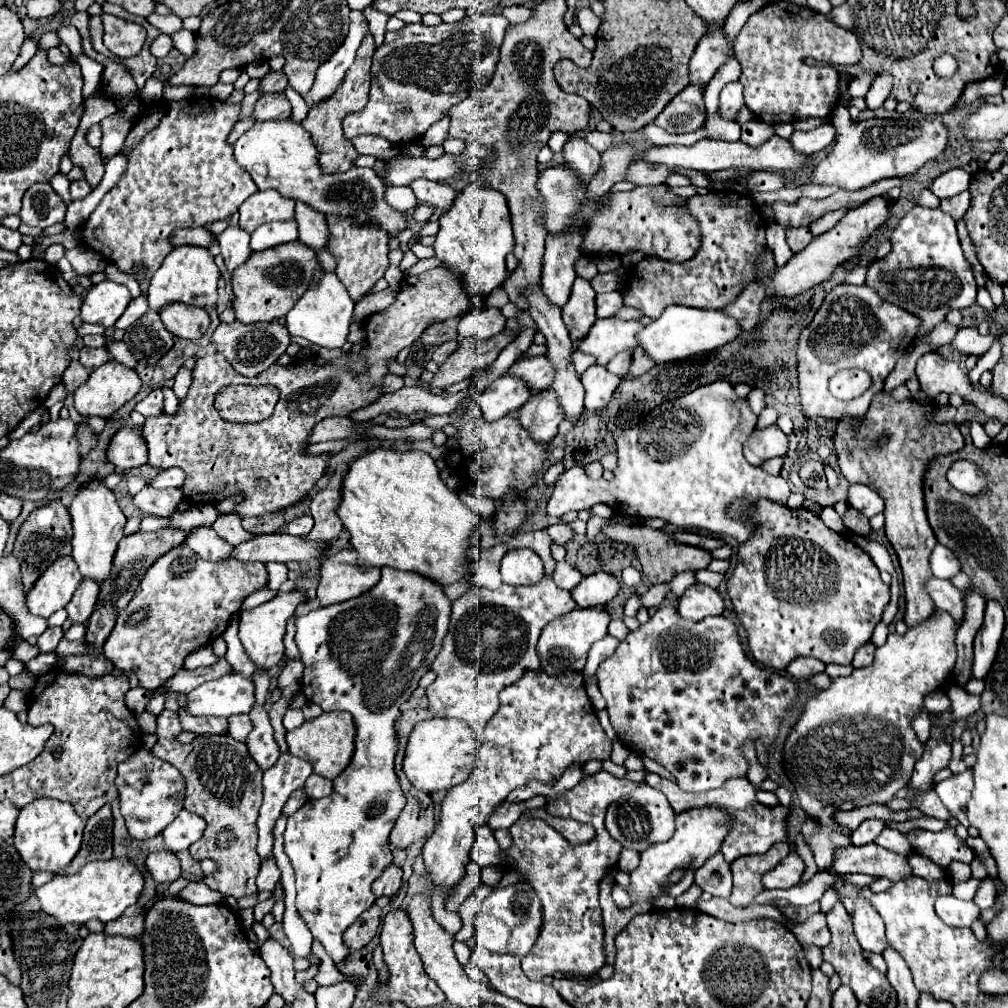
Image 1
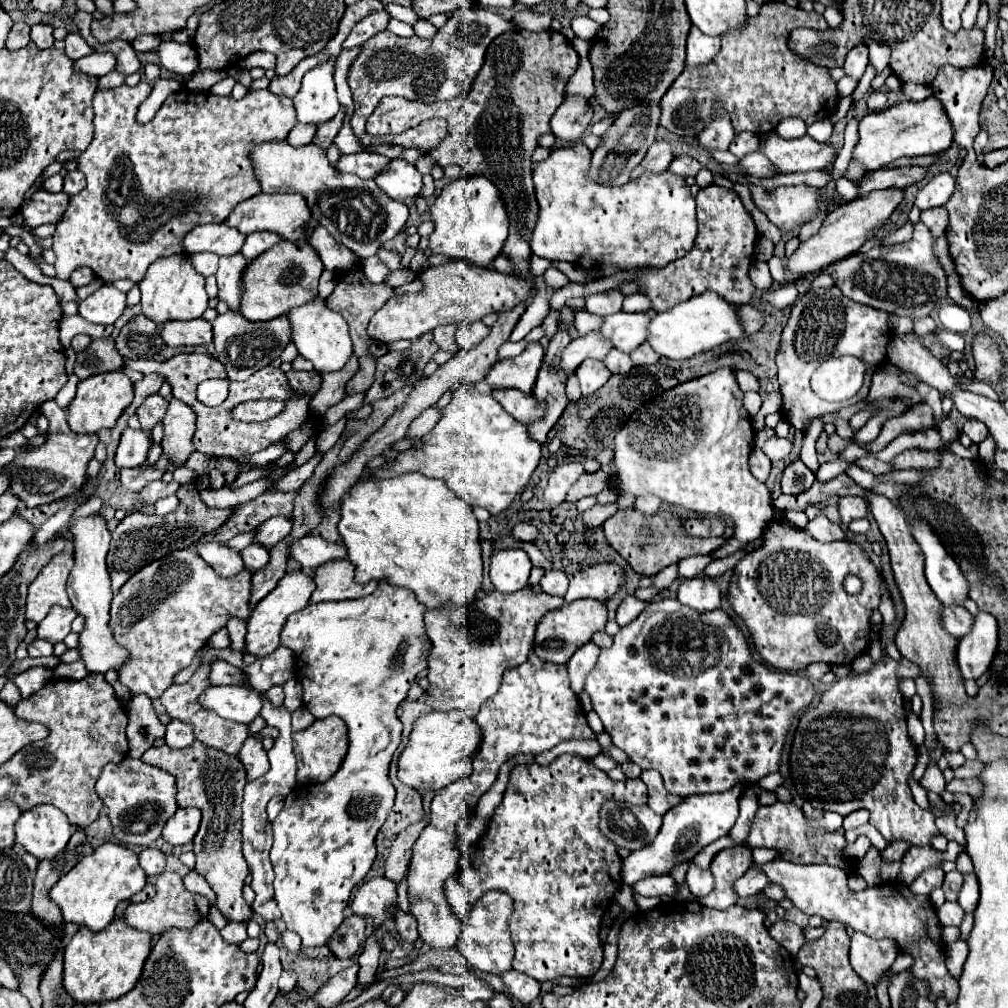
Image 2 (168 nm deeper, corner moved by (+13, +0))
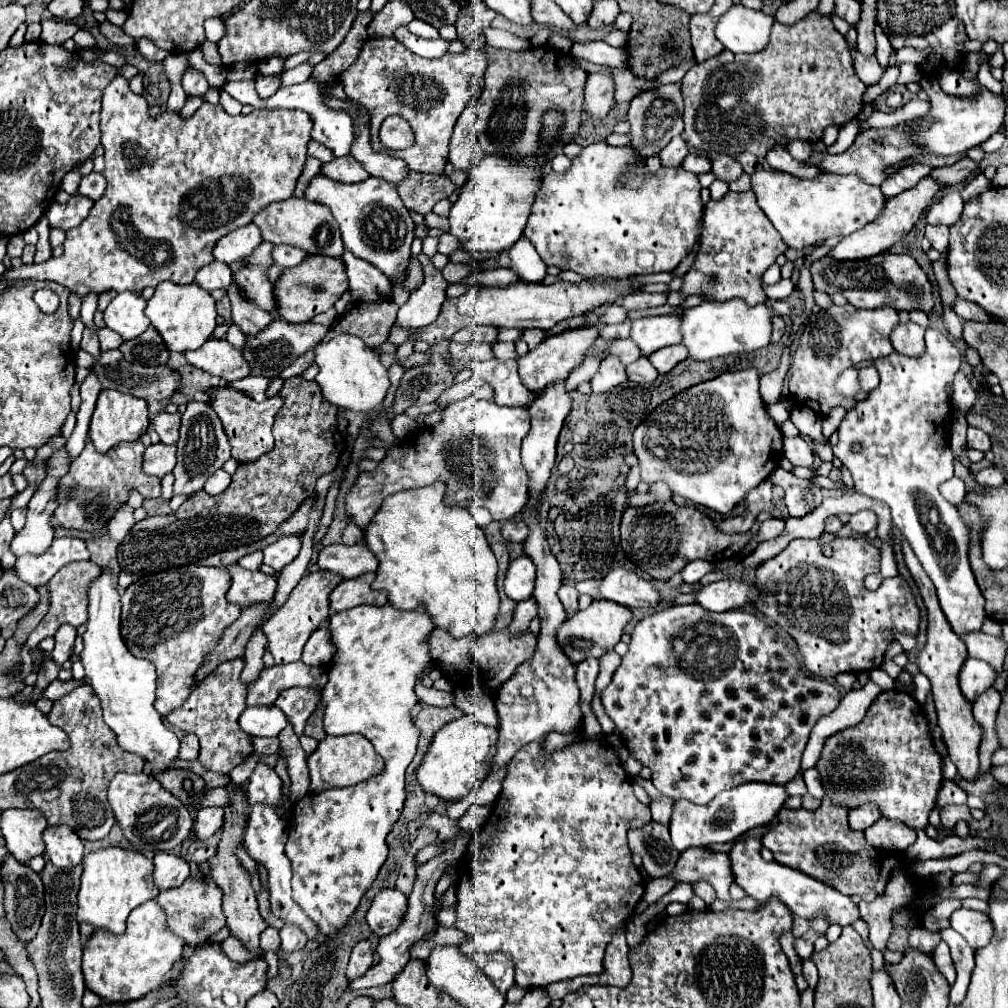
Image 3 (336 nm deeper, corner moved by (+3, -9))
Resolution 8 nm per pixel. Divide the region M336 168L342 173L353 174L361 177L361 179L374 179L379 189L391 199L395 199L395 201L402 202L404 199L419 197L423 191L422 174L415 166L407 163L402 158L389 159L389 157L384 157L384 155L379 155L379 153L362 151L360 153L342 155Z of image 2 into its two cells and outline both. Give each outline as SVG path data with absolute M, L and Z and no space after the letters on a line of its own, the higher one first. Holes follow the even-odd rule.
M362 151L360 153L352 153L342 155L338 161L336 168L342 173L349 173L361 177L361 179L374 179L383 173L384 169L389 168L389 157L379 155L379 153L369 153Z
M402 158L392 159L389 168L384 169L374 181L395 201L419 197L423 191L422 174Z

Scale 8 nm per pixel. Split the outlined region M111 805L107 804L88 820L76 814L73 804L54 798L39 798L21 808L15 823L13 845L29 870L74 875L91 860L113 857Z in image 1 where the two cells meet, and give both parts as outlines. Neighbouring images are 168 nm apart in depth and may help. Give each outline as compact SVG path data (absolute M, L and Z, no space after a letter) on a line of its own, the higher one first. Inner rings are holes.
M39 798L21 808L15 823L13 845L29 870L52 871L60 875L79 852L84 828L85 820L76 814L73 804L54 798Z
M107 804L85 820L81 847L68 868L64 869L64 875L76 874L91 860L107 860L113 857L112 816L111 805Z

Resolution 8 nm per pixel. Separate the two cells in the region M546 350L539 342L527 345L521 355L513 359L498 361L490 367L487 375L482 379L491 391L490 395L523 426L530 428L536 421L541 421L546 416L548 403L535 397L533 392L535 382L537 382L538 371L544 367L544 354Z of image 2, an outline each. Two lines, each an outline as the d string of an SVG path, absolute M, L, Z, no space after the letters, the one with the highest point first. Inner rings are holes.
M531 343L518 357L493 364L482 381L491 392L517 389L531 393L537 382L538 371L544 367L545 352L541 343Z
M517 389L495 390L490 395L523 426L530 428L546 416L548 403L535 397L534 393L523 393Z

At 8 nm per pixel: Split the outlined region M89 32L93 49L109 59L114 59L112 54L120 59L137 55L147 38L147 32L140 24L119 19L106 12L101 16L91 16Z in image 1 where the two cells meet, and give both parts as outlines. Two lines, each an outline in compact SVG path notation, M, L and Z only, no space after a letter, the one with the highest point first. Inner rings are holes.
M103 13L103 42L109 51L120 59L130 58L137 55L147 38L141 25L119 19L115 15Z
M91 16L89 19L89 32L92 38L93 49L109 57L109 59L114 59L112 52L109 51L108 47L106 47L106 44L103 42L104 29L101 16Z

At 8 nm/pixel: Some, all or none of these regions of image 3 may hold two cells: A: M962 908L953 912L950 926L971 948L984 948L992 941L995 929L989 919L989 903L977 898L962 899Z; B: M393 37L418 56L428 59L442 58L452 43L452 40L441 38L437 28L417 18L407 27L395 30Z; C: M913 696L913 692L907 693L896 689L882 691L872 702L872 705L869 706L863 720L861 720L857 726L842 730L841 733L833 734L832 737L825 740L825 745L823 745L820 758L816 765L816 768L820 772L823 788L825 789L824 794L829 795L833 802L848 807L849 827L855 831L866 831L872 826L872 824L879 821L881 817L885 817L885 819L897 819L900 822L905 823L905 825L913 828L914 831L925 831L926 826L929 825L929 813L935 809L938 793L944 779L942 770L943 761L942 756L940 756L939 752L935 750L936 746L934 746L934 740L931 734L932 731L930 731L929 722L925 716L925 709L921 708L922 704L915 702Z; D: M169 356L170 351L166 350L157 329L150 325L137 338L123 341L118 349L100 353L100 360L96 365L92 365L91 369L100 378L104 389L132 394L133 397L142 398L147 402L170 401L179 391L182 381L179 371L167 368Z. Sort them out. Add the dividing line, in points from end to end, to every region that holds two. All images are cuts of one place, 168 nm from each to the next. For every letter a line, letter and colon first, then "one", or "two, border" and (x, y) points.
A: two, border (962, 907), (968, 907), (987, 914)
B: two, border (405, 27), (420, 37), (429, 39), (440, 37)
C: two, border (849, 809), (861, 803), (873, 801), (878, 805), (882, 816)
D: two, border (118, 348), (120, 353), (129, 361), (152, 366), (165, 365)

